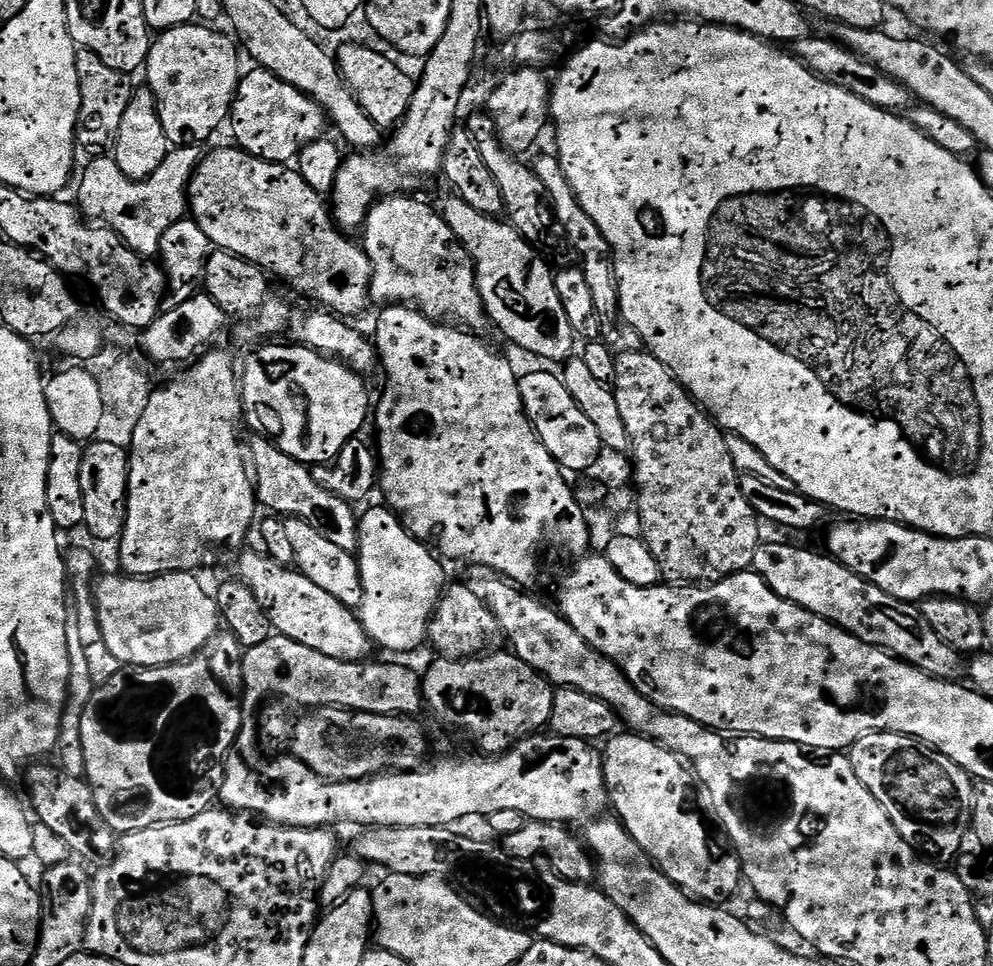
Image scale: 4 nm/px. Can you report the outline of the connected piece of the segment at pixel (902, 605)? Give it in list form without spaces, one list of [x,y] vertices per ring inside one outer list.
[[[762,542],[754,554],[751,571],[757,572],[766,586],[770,586],[770,590],[783,600],[829,620],[854,638],[881,648],[934,678],[956,680],[959,672],[961,675],[961,653],[955,652],[951,644],[942,642],[942,638],[934,634],[930,622],[922,618],[915,603],[886,594],[869,580],[854,574],[854,570],[839,564],[832,556],[820,552],[795,548],[792,544]]]

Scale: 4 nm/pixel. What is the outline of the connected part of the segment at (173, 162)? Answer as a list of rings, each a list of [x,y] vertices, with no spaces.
[[[173,147],[169,151],[167,158],[150,174],[145,180],[131,180],[118,166],[118,162],[108,154],[96,154],[92,161],[84,168],[84,173],[80,176],[80,189],[74,197],[81,213],[89,221],[97,225],[112,228],[134,250],[138,255],[145,258],[156,258],[160,255],[160,243],[162,234],[174,226],[174,222],[185,219],[189,211],[188,206],[188,184],[192,181],[192,174],[196,171],[197,164],[202,159],[202,152],[199,147],[178,148]]]

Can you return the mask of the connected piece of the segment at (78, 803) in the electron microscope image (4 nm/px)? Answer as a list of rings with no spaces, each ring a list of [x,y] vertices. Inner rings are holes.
[[[48,762],[30,764],[22,778],[28,788],[27,799],[35,819],[60,836],[73,855],[94,854],[102,858],[101,860],[111,859],[118,847],[118,836],[98,812],[92,788],[85,779],[66,774],[59,765],[44,763]]]

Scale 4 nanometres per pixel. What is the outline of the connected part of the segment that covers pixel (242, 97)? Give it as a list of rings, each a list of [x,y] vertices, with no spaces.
[[[263,70],[255,71],[245,71],[236,87],[230,113],[233,141],[251,156],[291,165],[306,145],[325,135],[326,113],[317,100],[290,86],[290,82]]]

